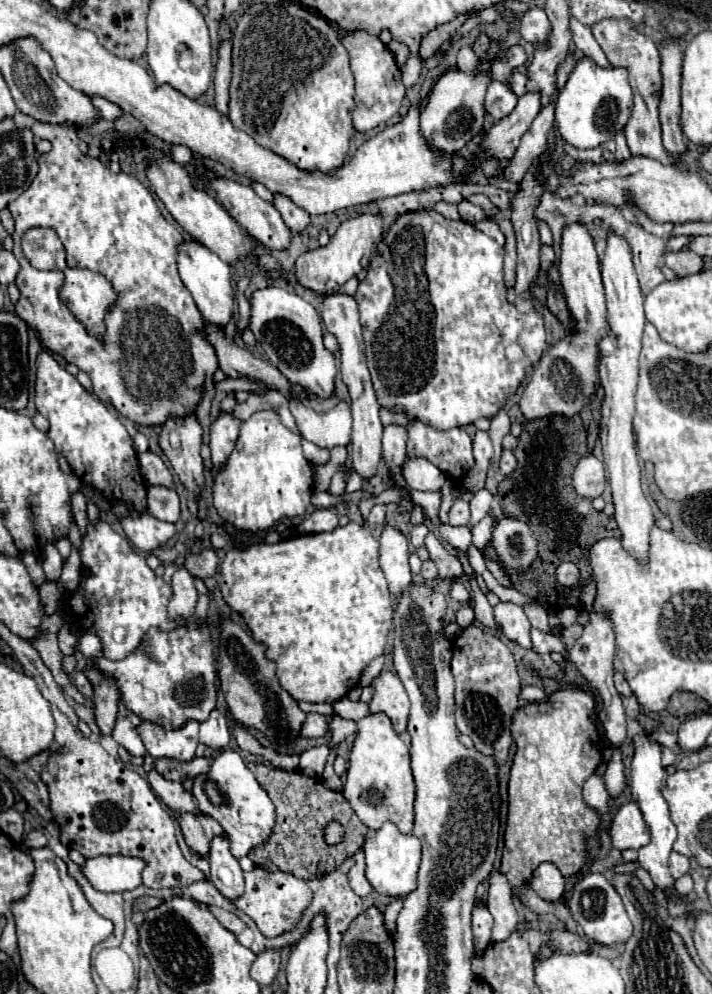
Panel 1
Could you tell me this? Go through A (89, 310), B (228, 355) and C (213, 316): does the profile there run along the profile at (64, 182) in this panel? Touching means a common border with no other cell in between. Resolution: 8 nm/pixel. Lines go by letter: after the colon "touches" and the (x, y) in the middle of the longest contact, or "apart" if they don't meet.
A: touches (74, 315)
B: touches (210, 344)
C: touches (183, 282)

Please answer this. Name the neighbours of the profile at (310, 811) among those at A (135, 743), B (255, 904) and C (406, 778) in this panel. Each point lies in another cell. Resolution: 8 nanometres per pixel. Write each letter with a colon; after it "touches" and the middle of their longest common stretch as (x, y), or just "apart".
A: apart
B: touches (283, 871)
C: touches (355, 812)

